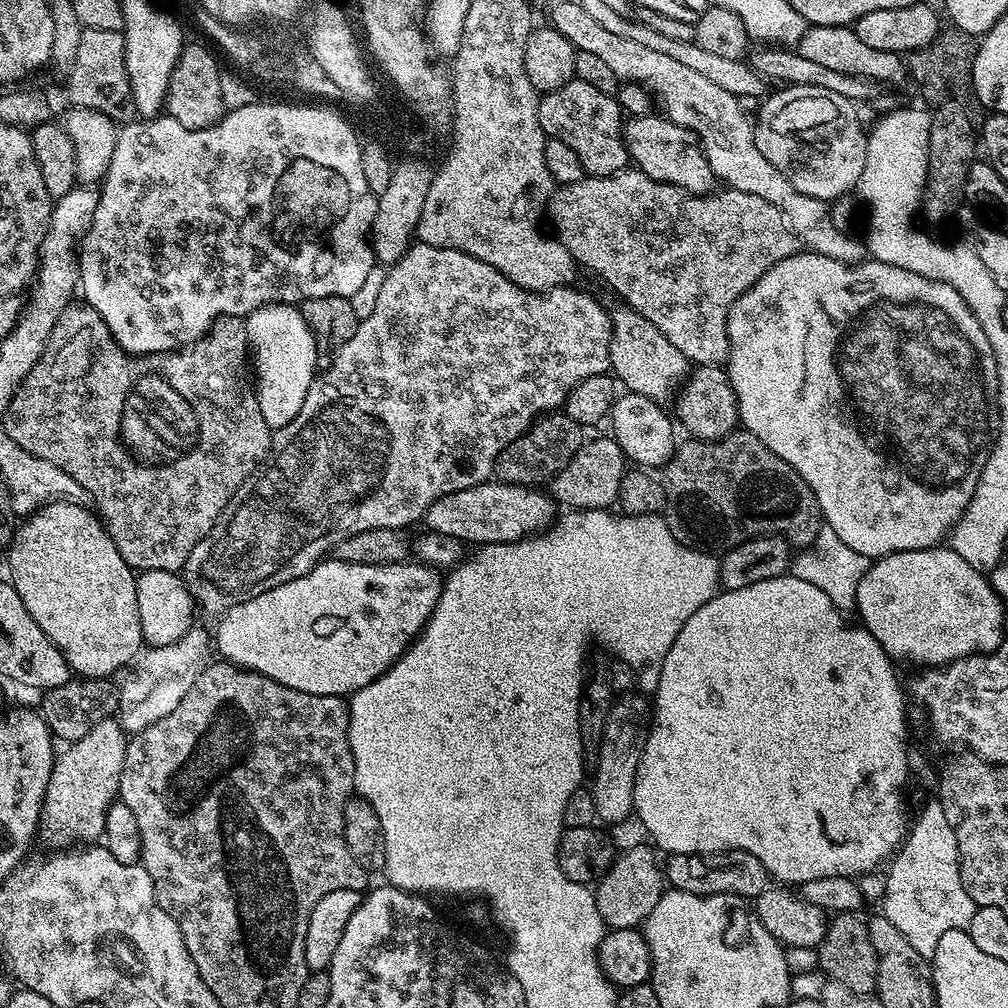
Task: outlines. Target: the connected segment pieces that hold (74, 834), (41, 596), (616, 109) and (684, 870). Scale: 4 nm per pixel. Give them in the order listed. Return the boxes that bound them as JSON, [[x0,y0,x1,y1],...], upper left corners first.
[[38,718,130,846],[7,500,144,678],[538,78,629,176],[662,852,770,898]]

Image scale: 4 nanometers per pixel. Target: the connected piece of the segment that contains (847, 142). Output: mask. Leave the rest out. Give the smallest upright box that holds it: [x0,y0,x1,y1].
[754,86,868,202]

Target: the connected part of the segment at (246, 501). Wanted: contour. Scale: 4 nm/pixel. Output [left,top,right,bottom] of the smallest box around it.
[182,243,612,614]

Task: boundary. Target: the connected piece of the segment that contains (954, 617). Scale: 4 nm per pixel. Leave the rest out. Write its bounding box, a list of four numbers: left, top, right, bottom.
[855,546,1006,666]

